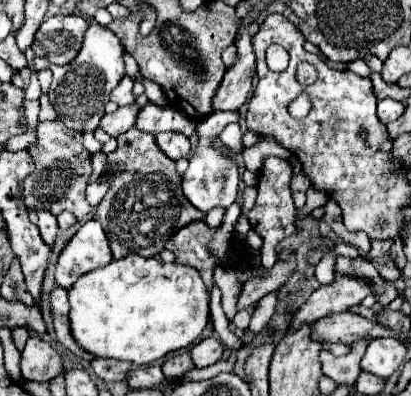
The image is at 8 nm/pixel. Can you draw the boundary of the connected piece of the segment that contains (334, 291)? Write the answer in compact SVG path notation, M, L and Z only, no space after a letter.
M336 273L330 285L320 285L310 295L310 299L296 311L294 325L300 327L302 323L314 323L330 313L348 311L352 305L358 305L370 293L372 287L368 285L368 281L356 281L356 277Z

